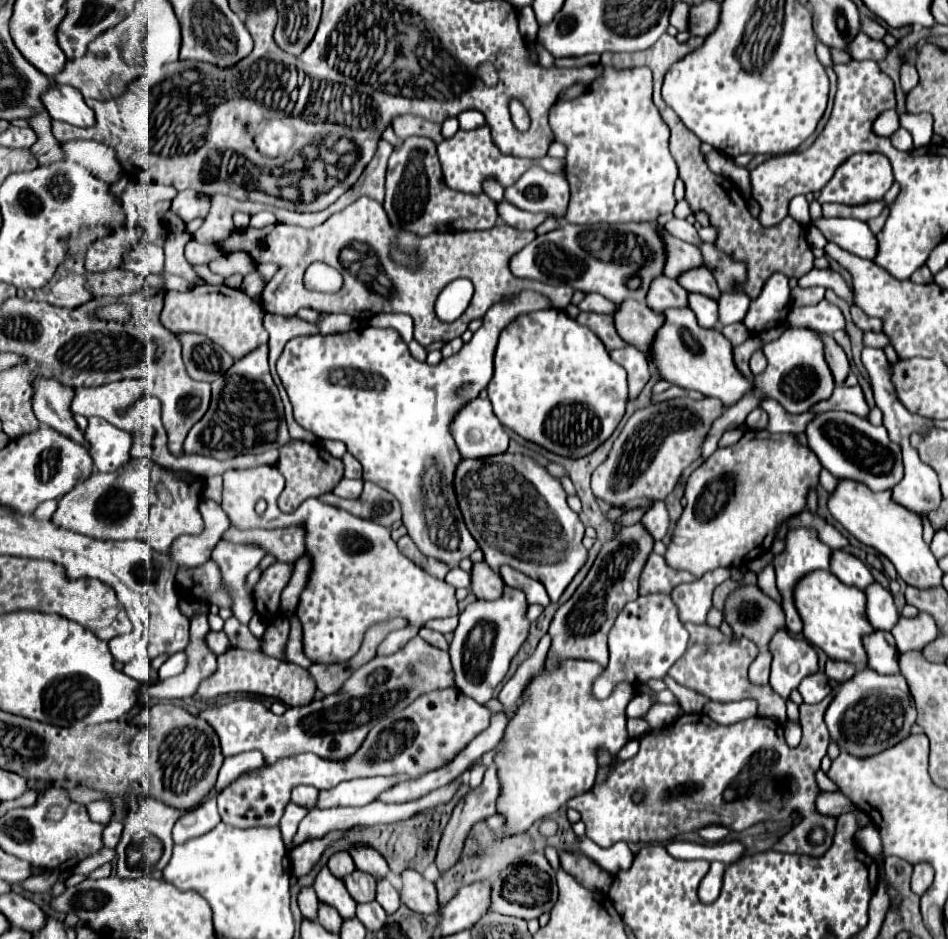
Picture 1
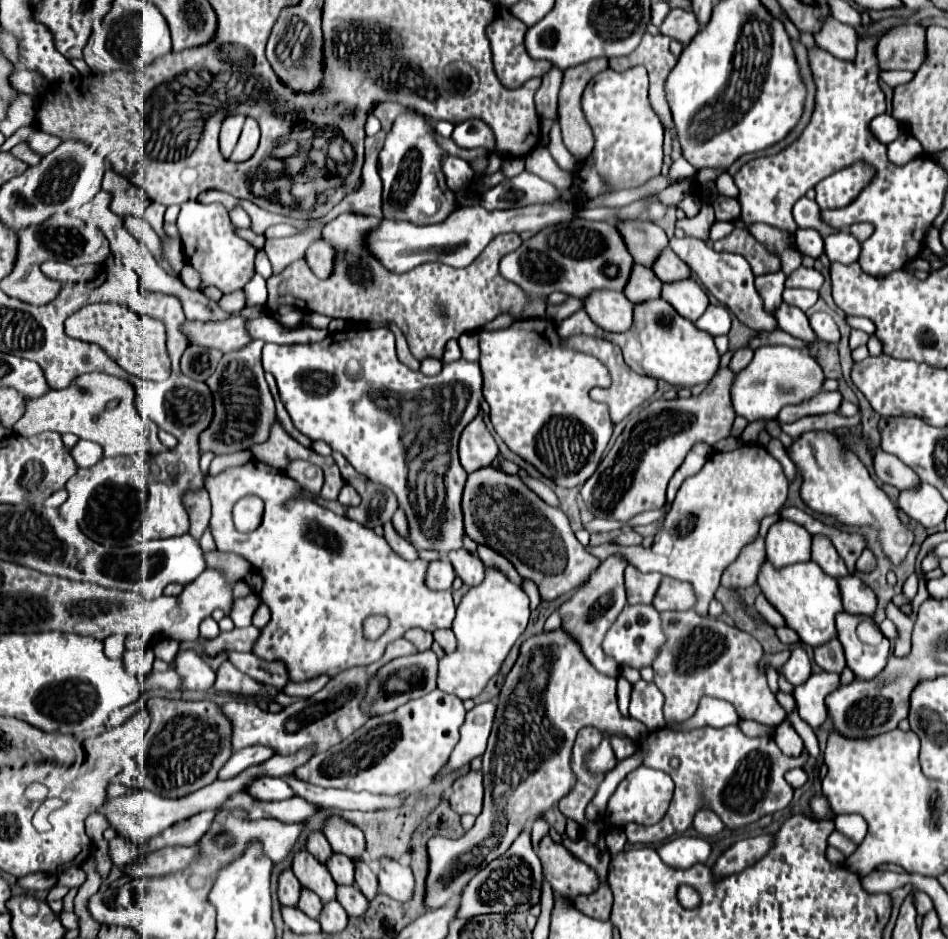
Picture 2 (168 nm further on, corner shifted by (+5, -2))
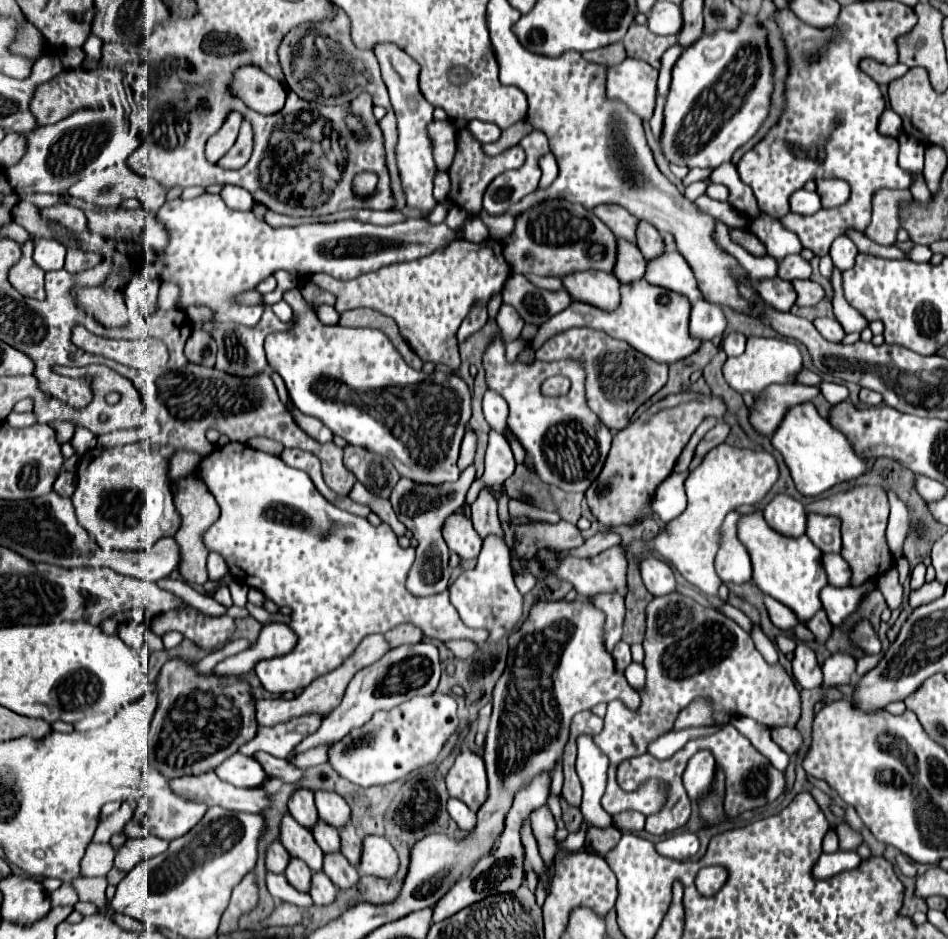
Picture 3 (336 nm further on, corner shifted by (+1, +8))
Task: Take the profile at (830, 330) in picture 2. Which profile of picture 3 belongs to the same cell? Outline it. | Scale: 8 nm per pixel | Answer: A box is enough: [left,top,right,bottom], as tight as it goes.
[814,317,844,343]

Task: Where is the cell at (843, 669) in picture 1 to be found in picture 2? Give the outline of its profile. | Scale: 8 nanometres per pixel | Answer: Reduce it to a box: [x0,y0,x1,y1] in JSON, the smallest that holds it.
[814,639,846,673]

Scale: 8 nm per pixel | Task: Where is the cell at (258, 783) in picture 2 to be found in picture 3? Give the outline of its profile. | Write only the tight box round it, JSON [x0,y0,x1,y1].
[216,753,268,787]

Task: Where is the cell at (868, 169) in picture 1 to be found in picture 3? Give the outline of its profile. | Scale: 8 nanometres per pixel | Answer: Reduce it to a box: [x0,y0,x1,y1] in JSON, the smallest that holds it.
[816,179,850,209]

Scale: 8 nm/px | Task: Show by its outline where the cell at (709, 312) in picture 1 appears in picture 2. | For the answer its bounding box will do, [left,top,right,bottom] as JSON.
[662,279,708,321]

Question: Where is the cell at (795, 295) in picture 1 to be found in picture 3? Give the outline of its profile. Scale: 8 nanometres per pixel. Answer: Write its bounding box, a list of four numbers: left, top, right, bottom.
[792,279,824,307]

